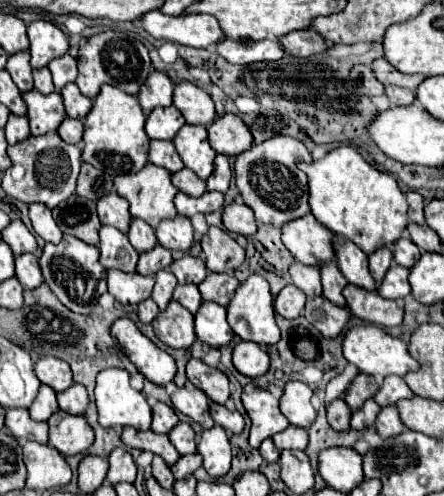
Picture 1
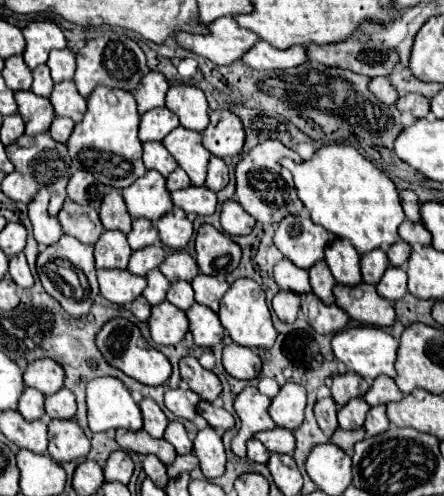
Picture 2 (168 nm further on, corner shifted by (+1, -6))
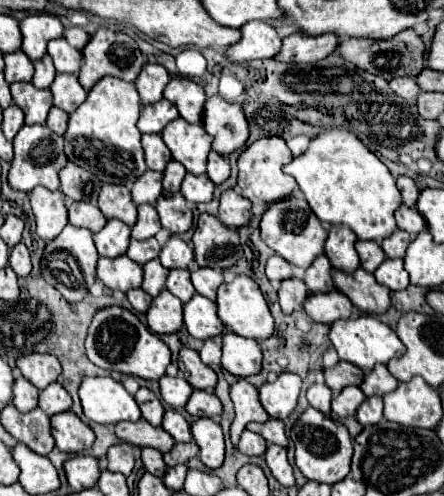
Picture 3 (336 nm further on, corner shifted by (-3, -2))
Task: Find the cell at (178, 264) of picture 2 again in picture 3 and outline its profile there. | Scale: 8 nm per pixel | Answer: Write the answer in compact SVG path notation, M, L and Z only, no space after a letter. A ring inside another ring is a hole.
M172 235L160 253L160 261L166 269L188 269L194 261L194 251L180 237Z

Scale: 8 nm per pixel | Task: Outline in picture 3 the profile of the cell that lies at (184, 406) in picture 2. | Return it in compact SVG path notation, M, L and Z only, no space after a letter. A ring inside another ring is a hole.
M164 375L160 379L160 395L172 409L182 409L188 403L192 391L194 389L190 387L190 383L186 379L182 379L182 377Z

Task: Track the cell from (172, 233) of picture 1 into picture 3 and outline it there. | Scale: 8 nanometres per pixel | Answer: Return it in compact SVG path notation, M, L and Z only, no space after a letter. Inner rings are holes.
M182 193L162 195L156 203L156 211L160 215L162 227L174 235L180 235L192 227L194 215L192 215L192 209L188 207L186 199L182 197Z

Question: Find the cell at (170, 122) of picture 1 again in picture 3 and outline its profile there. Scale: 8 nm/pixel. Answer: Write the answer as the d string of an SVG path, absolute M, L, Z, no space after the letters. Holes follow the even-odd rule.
M160 99L158 103L142 107L140 119L138 119L138 129L142 133L162 133L164 127L180 117L176 105L172 105L168 99Z

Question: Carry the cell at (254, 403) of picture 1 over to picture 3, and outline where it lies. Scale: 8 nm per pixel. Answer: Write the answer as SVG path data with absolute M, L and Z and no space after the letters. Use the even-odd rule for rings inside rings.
M240 379L238 383L234 383L230 387L230 397L232 397L234 409L236 409L236 417L234 417L232 427L230 427L230 437L232 437L232 445L238 447L240 435L244 431L246 423L250 423L250 421L264 423L270 419L270 415L264 411L262 403L258 399L258 389L244 379Z

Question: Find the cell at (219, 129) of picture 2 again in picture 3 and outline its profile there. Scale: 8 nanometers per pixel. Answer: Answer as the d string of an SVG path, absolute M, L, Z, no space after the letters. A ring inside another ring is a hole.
M210 97L204 105L204 129L214 137L212 149L220 155L230 155L242 149L248 141L248 123L238 103L228 103L222 97Z

